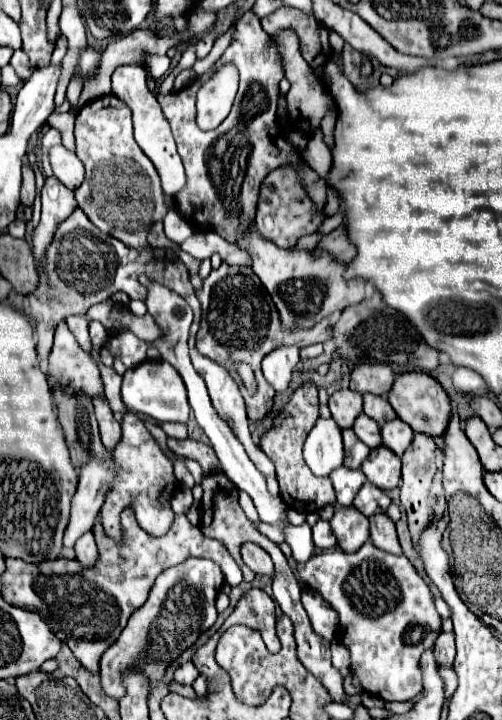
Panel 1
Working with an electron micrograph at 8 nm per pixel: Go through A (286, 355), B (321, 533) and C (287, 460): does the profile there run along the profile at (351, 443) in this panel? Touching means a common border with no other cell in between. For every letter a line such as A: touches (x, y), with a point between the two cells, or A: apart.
A: apart
B: apart
C: apart

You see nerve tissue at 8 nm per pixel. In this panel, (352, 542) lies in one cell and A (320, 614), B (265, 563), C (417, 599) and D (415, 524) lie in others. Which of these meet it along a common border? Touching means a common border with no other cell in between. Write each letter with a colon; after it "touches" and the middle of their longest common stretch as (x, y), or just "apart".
A: apart
B: apart
C: touches (353, 551)
D: apart

